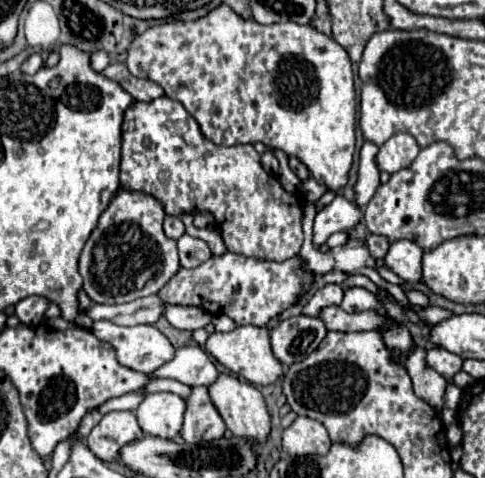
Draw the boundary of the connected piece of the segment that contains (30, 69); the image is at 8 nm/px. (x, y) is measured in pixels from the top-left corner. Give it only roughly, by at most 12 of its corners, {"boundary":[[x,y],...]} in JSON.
{"boundary":[[32,54],[24,64],[22,72],[36,74],[42,68],[42,56]]}

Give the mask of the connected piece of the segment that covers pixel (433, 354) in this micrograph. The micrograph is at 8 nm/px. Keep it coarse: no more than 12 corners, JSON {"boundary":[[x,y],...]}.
{"boundary":[[430,348],[426,362],[448,382],[462,370],[462,358]]}

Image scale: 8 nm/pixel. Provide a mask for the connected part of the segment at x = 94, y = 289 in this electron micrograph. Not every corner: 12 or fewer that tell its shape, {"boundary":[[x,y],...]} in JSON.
{"boundary":[[116,190],[80,254],[92,302],[156,294],[178,272],[154,196]]}

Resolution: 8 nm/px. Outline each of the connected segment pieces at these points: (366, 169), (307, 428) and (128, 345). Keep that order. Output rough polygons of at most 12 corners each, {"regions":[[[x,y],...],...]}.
{"regions":[[[364,142],[356,182],[356,200],[362,208],[380,184],[378,146]],[[298,416],[282,432],[288,456],[326,454],[326,428]],[[98,320],[92,332],[118,362],[152,374],[174,358],[170,340],[150,324]]]}

